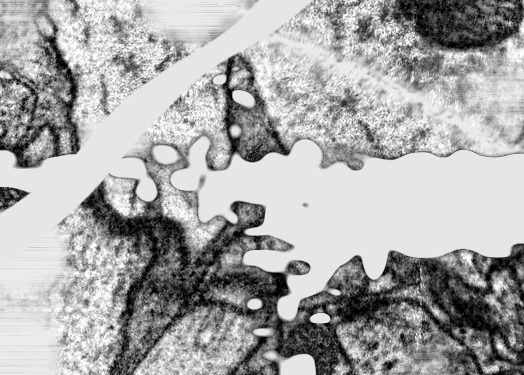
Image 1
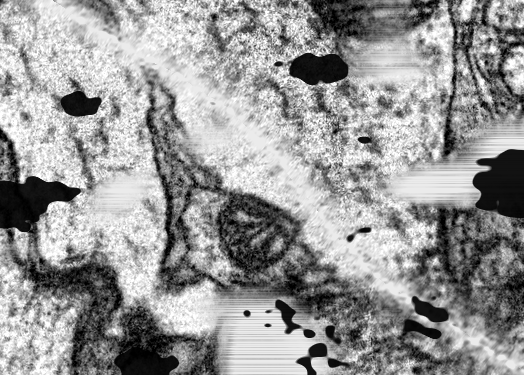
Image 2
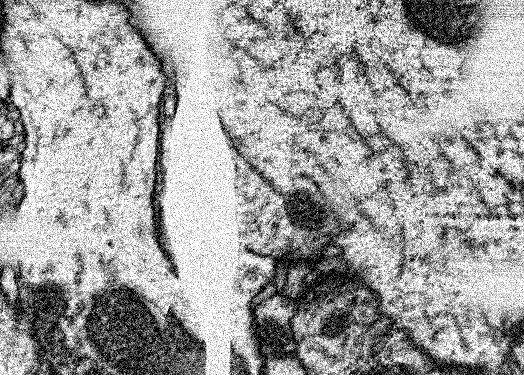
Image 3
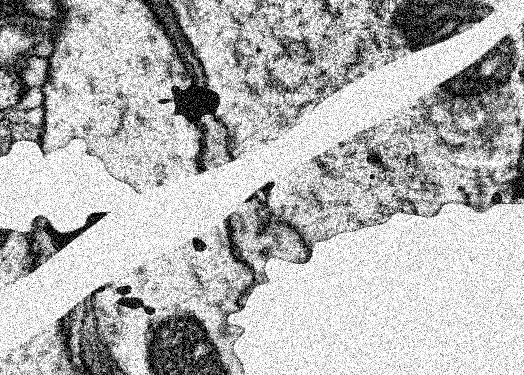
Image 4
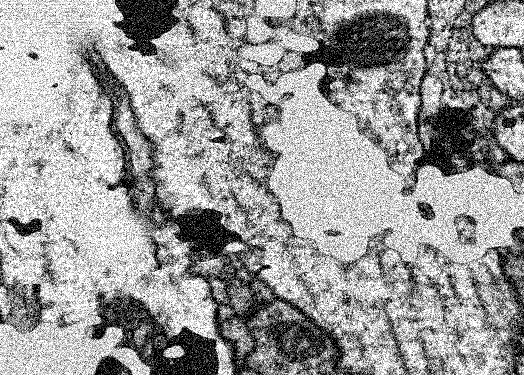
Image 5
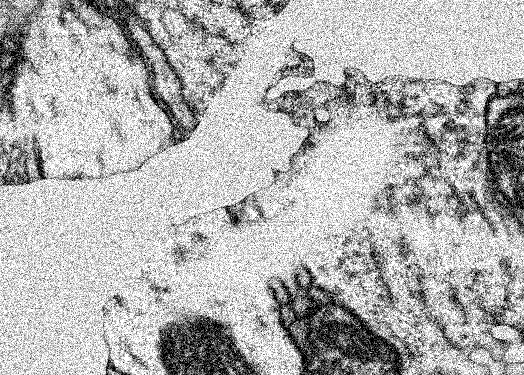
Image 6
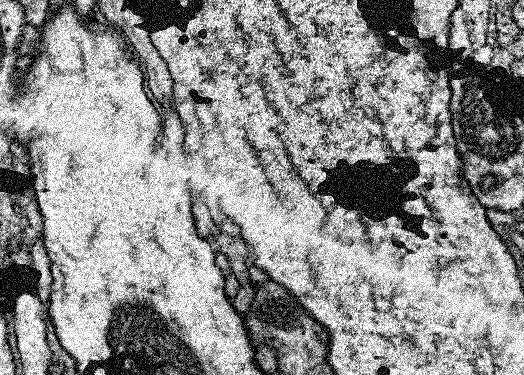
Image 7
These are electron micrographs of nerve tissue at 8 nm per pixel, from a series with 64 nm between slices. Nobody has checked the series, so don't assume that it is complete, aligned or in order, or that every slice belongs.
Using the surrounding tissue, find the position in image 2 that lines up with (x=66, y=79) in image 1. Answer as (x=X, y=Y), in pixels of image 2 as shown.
(x=9, y=150)

